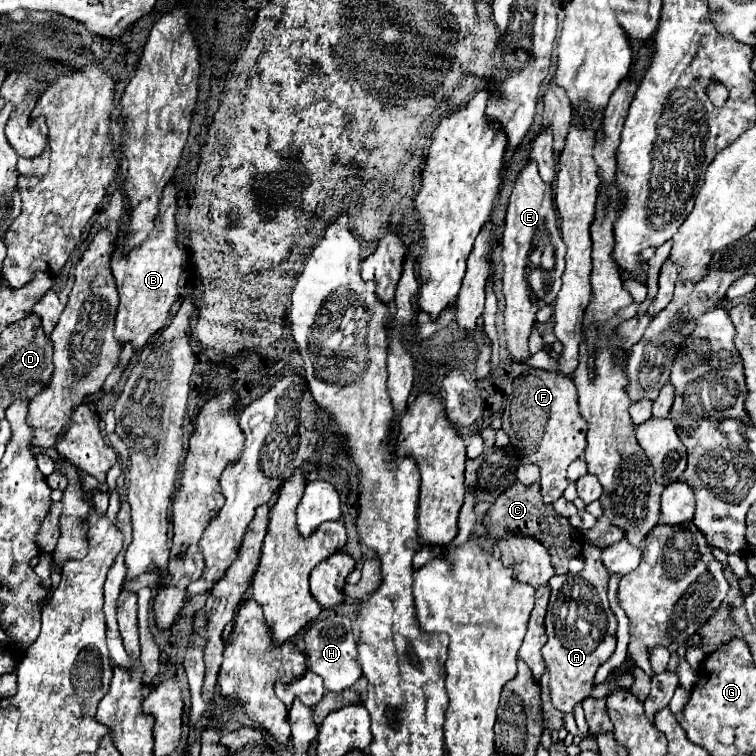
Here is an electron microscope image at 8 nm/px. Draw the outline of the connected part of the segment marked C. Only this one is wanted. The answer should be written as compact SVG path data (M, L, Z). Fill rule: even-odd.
M512 484L508 490L500 494L500 498L488 508L482 524L486 526L486 534L492 536L494 540L500 540L506 532L518 532L522 536L532 536L538 542L542 542L546 548L550 548L552 556L552 566L556 574L566 574L568 572L568 562L576 556L580 556L582 546L584 546L584 536L580 530L576 530L566 518L558 516L552 506L546 506L540 500L540 486L522 486L522 484Z

